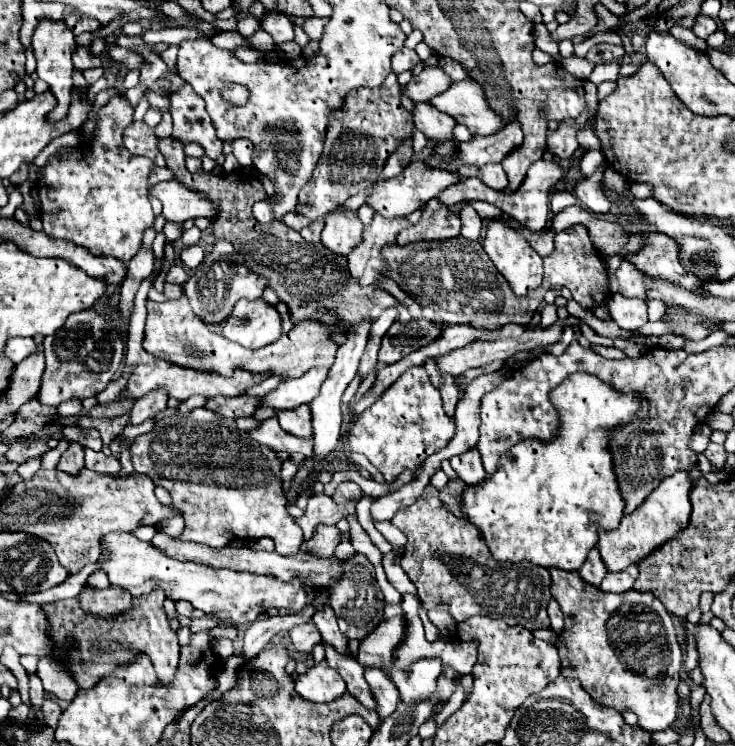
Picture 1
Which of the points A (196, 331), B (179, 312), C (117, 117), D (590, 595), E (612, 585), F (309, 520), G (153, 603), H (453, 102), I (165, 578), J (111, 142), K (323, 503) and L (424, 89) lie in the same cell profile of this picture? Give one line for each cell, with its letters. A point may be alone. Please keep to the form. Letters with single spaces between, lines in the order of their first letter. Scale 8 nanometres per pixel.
A B
C J
D
E
F K
G
H
I
L

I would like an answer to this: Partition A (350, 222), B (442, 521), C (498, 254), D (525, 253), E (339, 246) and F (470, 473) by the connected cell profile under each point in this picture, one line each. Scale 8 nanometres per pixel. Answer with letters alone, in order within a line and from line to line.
A E
B
C D
F

